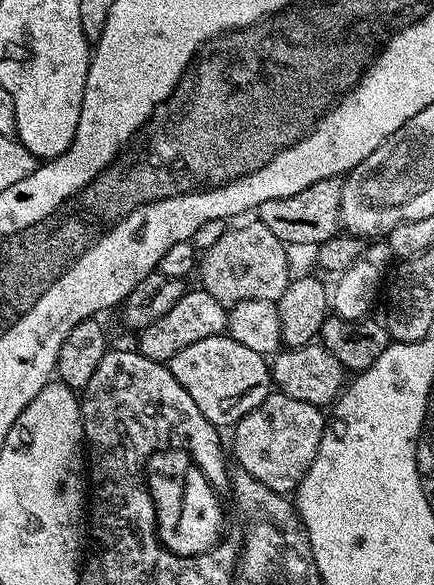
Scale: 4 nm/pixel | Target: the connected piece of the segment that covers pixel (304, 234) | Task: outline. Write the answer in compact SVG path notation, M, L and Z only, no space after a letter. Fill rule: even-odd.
M339 176L322 178L322 182L314 182L306 186L306 190L298 190L298 194L290 194L286 198L270 198L270 202L262 202L258 209L258 218L286 246L292 244L312 244L319 246L331 236L341 231L340 207L342 206L343 179Z

